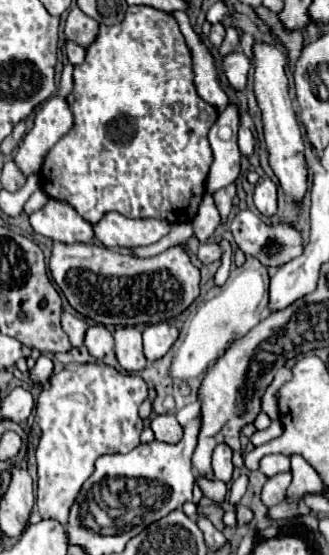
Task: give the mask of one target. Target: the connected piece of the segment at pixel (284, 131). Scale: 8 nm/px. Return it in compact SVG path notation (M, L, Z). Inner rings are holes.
M255 42L253 44L253 60L255 60L255 80L253 80L253 90L257 104L261 108L261 118L263 118L263 136L267 144L267 156L269 156L269 166L275 172L279 186L283 188L283 194L287 200L299 204L305 198L307 192L307 162L305 162L305 142L303 142L303 132L297 122L291 96L289 96L289 80L285 76L285 64L287 64L287 54L269 44L269 42Z

